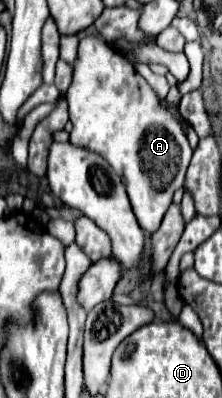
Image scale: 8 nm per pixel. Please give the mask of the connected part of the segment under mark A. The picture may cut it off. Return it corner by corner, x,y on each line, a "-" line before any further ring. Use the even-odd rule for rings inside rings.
102,37
80,39
66,101
72,121
70,143
98,153
112,165
124,181
140,227
148,233
156,231
174,191
182,187
192,159
192,147
182,125
170,115
166,103
148,81
134,71
126,57
110,49

